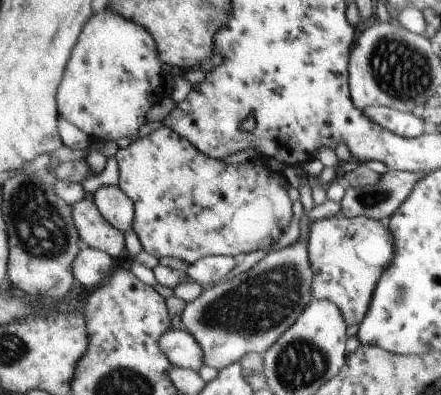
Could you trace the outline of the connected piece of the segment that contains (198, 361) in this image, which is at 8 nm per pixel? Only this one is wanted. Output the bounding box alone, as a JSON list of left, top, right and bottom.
[160,327,204,370]

